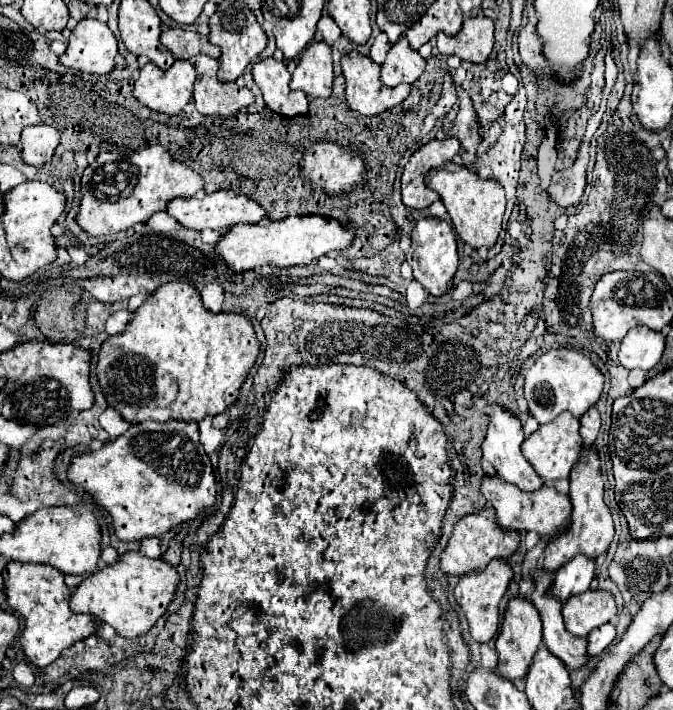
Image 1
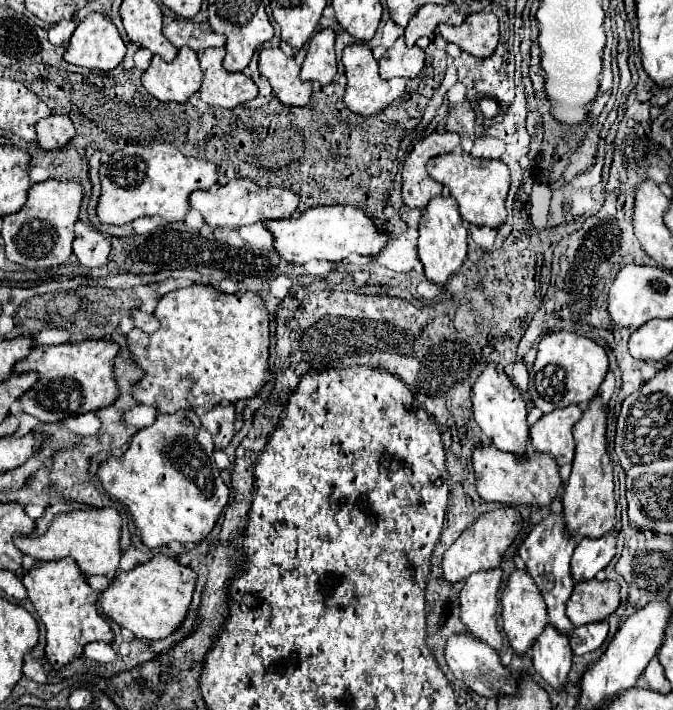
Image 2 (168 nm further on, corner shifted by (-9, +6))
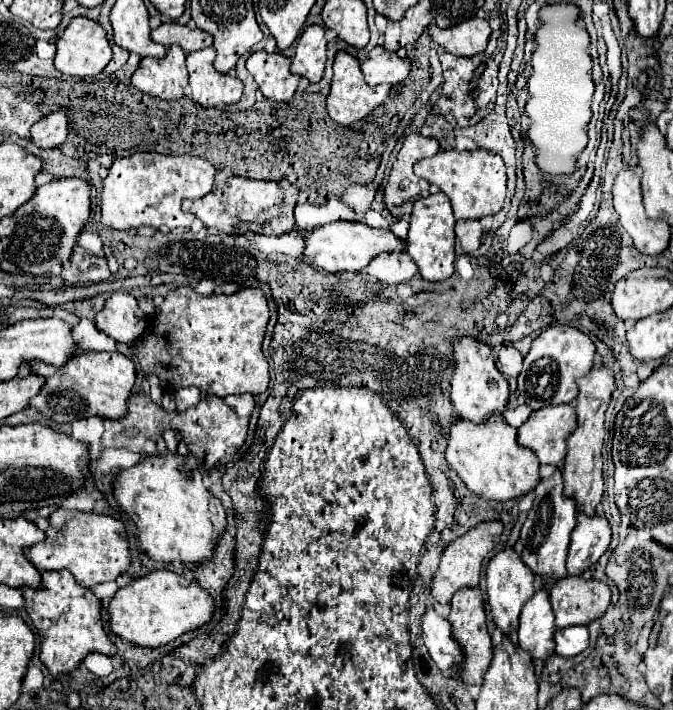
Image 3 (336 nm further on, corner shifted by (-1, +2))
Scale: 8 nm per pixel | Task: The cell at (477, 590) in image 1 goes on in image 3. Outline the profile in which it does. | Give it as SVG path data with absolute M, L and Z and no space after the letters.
M469 587L469 589L459 589L453 599L451 599L451 615L449 623L453 625L453 637L461 643L465 651L465 669L463 669L463 681L465 683L483 683L485 669L491 665L491 655L493 655L493 641L487 633L487 623L485 623L485 605L483 605L483 593L479 587Z

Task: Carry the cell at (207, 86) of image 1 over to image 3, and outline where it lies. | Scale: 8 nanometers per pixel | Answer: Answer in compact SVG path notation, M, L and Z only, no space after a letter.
M207 47L187 55L191 97L203 107L221 107L237 103L243 97L243 85L233 73L219 73L213 67L215 49Z

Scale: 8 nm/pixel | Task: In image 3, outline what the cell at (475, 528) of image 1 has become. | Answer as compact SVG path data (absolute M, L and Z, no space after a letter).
M485 521L485 523L469 529L469 533L461 535L459 539L451 541L451 543L443 549L439 569L437 569L437 573L435 573L435 577L433 577L433 585L431 585L431 593L433 593L435 601L447 603L447 601L451 601L453 593L459 591L461 587L479 585L483 559L495 549L495 545L497 545L499 539L501 539L501 533L503 533L503 527L499 525L499 521L491 521L491 523Z

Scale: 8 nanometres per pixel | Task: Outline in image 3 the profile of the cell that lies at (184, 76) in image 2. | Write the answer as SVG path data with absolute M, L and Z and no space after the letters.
M173 45L163 59L141 59L141 65L133 73L131 81L145 95L157 99L181 99L189 85L185 51L179 45Z

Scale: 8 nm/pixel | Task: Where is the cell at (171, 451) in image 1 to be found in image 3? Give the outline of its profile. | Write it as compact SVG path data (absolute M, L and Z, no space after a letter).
M177 451L145 455L141 463L121 469L113 495L119 507L137 525L141 549L153 561L181 561L201 563L213 557L213 543L225 531L225 509L221 499L211 495L203 485L203 473L193 455L179 455Z

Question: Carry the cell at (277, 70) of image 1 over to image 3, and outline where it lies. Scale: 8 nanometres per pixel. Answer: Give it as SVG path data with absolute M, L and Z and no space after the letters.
M255 51L247 59L247 71L255 77L259 91L267 99L289 101L297 91L299 75L289 73L291 61L281 53Z

